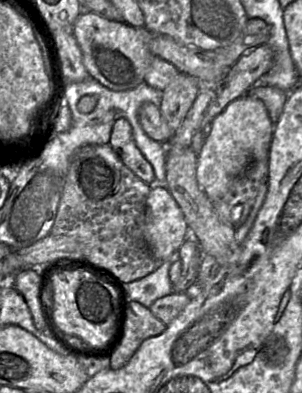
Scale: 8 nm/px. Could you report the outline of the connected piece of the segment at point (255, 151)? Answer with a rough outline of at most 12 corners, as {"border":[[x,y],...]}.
{"border":[[234,100],[208,127],[197,182],[211,201],[269,159],[264,103]]}

